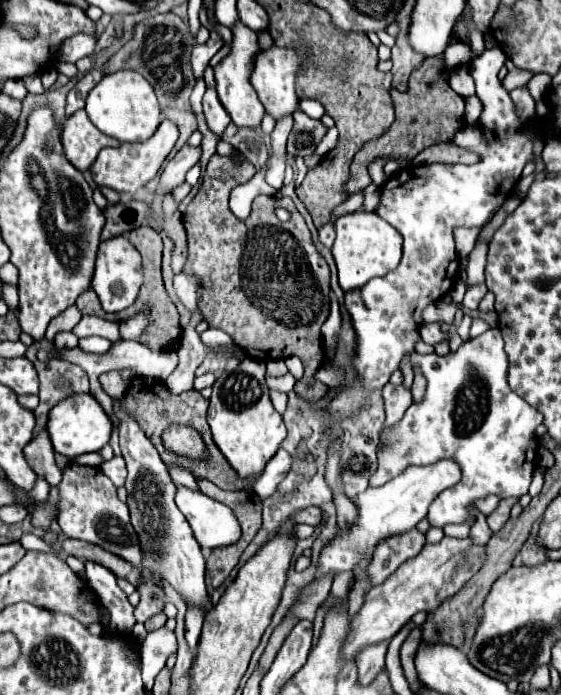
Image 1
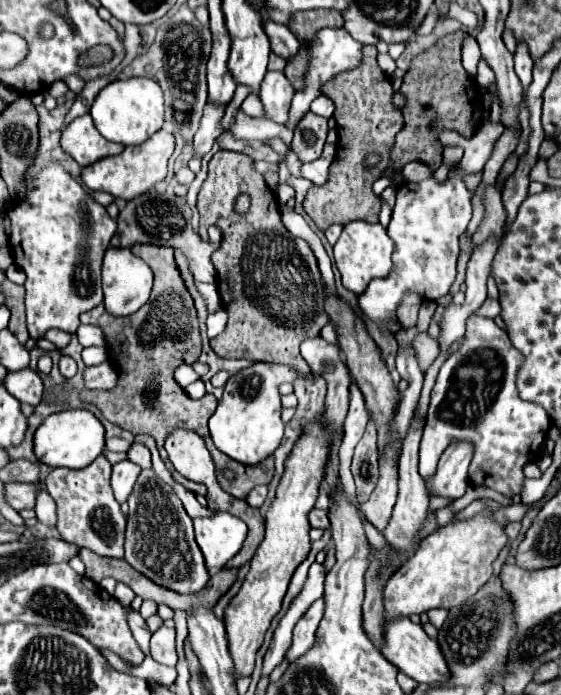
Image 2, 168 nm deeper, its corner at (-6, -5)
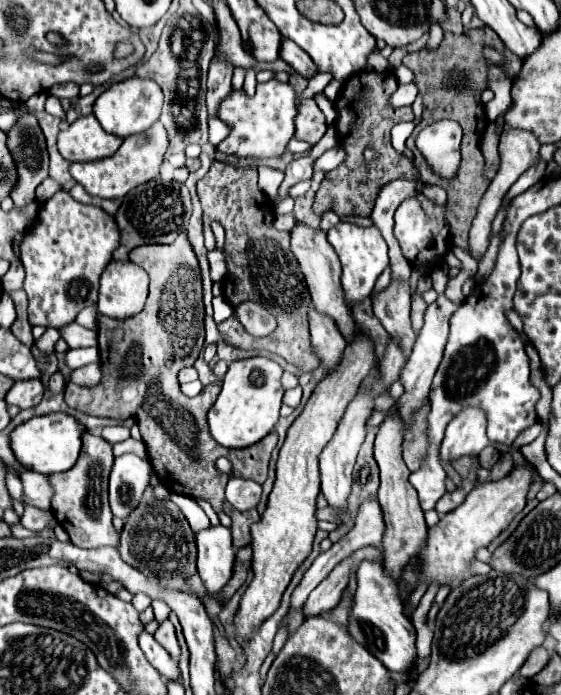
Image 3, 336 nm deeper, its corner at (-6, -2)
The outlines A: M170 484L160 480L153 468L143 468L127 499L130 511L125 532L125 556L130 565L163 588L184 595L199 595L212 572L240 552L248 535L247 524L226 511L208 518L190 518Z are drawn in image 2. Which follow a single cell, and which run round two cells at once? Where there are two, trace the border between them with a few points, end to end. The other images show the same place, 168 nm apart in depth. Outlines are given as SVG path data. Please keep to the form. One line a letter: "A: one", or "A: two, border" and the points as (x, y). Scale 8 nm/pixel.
A: two, border (193, 520), (192, 527), (195, 542), (203, 556), (205, 565), (211, 572)

